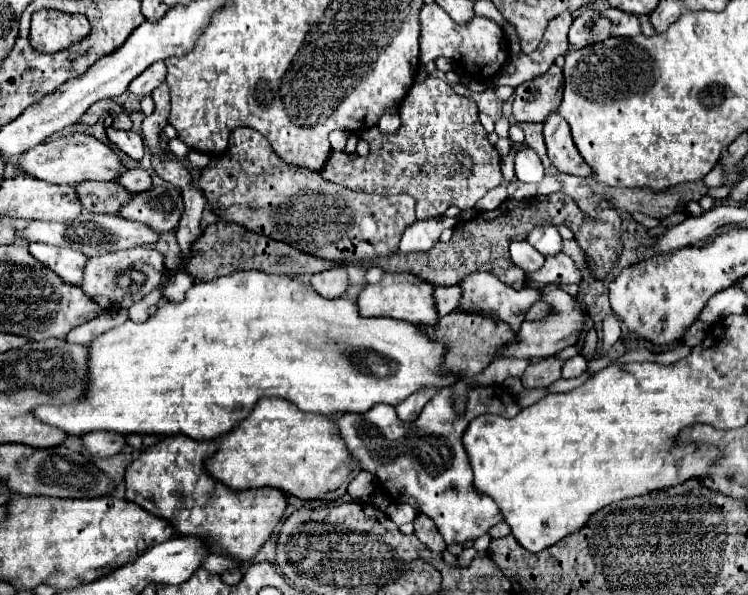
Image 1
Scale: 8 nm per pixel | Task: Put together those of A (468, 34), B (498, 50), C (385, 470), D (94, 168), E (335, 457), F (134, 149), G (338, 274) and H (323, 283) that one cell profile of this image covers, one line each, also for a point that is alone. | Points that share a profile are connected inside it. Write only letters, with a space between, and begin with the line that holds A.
A B
C
D
E
F
G H

